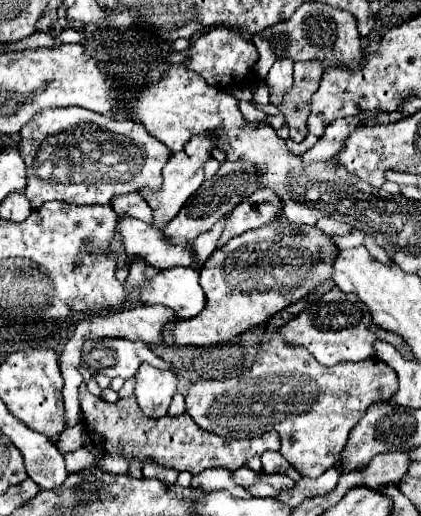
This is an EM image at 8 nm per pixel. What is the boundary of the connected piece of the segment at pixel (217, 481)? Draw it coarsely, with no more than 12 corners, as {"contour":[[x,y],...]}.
{"contour":[[203,470],[193,476],[191,486],[205,492],[225,488],[239,498],[251,498],[233,482],[229,470]]}

